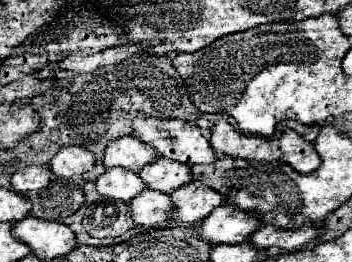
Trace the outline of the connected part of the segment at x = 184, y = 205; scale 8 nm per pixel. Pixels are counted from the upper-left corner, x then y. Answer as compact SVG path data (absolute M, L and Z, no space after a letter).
M191 181L175 191L169 191L173 201L173 219L183 223L197 223L205 219L215 207L223 205L219 191L203 185L201 181Z

